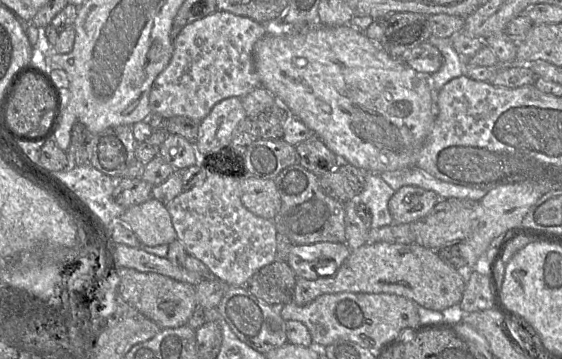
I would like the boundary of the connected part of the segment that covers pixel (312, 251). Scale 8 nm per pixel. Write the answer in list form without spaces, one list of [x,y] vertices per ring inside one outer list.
[[[319,242],[308,245],[293,245],[287,263],[298,277],[314,280],[337,270],[350,256],[346,243]]]

